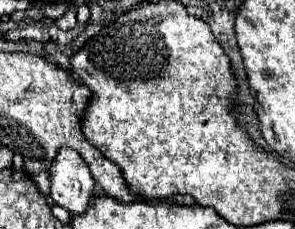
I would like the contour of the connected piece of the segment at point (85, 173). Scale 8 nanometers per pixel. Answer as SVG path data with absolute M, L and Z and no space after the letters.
M61 147L49 167L49 195L69 213L83 213L93 197L93 177L81 155Z

